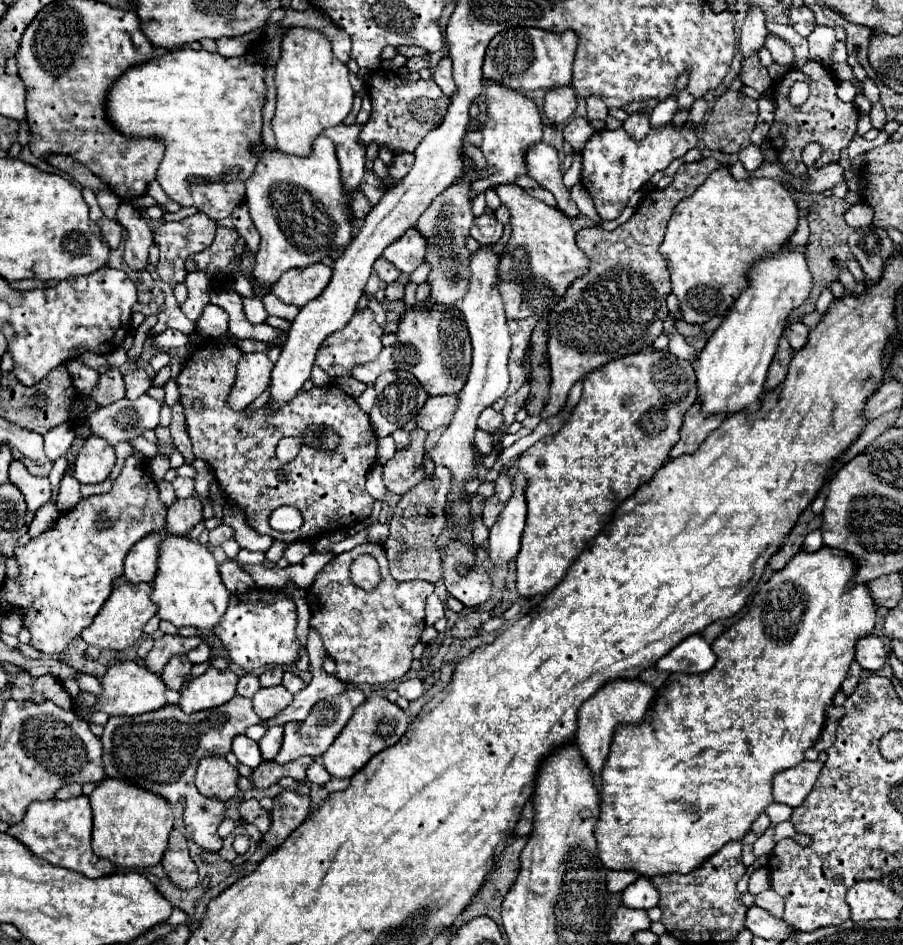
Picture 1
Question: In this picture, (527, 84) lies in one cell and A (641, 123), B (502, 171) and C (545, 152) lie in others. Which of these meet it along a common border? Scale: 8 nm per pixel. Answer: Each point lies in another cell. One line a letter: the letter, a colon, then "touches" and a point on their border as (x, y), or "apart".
A: apart
B: touches (508, 87)
C: apart

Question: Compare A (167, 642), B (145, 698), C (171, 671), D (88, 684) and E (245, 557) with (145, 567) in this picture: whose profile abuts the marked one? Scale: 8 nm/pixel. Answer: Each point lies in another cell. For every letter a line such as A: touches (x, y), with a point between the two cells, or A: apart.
A: apart
B: apart
C: apart
D: apart
E: apart

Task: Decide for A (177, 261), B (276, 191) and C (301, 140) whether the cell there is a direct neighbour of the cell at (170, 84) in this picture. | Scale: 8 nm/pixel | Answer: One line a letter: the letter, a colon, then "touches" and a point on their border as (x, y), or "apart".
A: touches (207, 216)
B: touches (253, 171)
C: touches (279, 48)

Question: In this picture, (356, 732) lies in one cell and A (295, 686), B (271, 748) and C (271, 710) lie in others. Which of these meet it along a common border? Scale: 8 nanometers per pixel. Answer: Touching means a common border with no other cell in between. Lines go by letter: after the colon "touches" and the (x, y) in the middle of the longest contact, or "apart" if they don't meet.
A: apart
B: apart
C: apart

